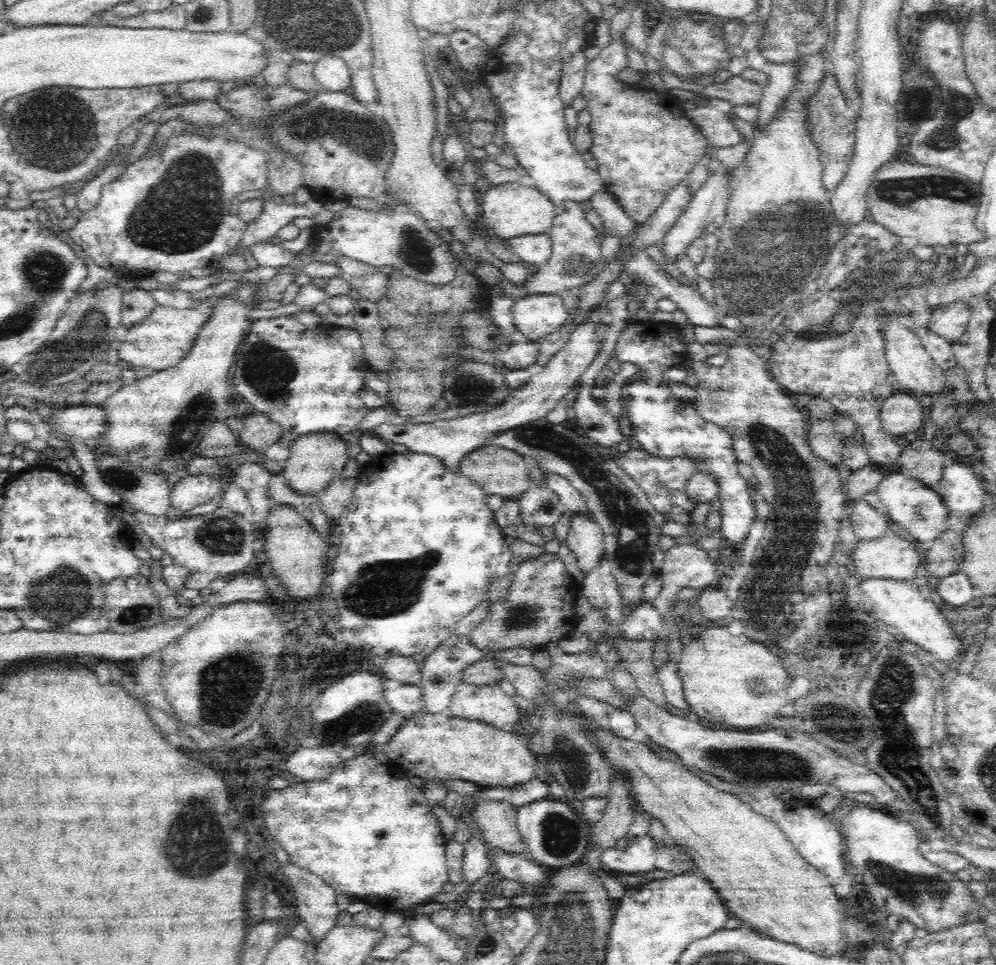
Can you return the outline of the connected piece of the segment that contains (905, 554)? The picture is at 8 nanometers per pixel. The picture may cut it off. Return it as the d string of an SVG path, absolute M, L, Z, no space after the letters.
M881 536L872 540L858 539L849 556L856 566L856 572L864 578L912 581L920 564L924 563L923 550L917 544L910 544L906 536Z

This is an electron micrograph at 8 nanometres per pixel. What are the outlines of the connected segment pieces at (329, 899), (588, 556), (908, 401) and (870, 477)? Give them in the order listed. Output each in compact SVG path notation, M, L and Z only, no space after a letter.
M291 862L281 871L292 885L300 923L317 947L318 942L337 925L341 912L336 905L337 892L322 878Z
M570 514L571 523L567 533L568 547L576 555L582 574L590 574L600 565L604 554L603 532L594 518L583 514Z
M909 393L892 394L878 402L884 432L902 439L904 434L917 432L922 427L923 408L917 397Z
M872 462L859 471L852 472L846 479L846 485L843 485L845 503L852 504L854 500L864 498L868 492L875 492L880 482L884 480L883 472L884 467Z

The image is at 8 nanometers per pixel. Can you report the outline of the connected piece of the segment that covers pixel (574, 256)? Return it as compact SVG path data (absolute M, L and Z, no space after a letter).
M568 200L565 209L558 212L550 227L549 237L552 241L552 254L538 272L530 275L524 285L514 285L503 279L493 290L501 290L517 299L522 299L530 294L556 294L561 295L565 290L581 288L589 281L596 278L598 262L602 259L600 244L602 237L594 226L586 221L584 209L578 205L579 201Z

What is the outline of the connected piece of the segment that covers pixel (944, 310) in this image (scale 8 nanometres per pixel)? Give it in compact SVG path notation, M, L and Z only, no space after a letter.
M960 302L942 306L927 320L928 330L943 340L958 342L968 329L971 313L970 307Z

